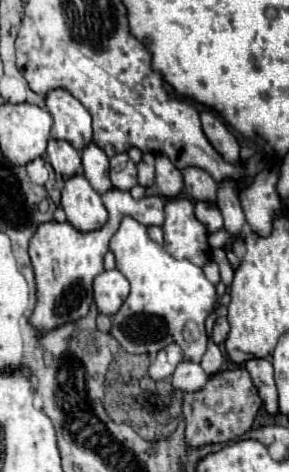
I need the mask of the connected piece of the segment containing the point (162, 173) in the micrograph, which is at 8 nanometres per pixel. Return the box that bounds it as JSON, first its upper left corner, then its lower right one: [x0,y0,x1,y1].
[156,156,182,198]

